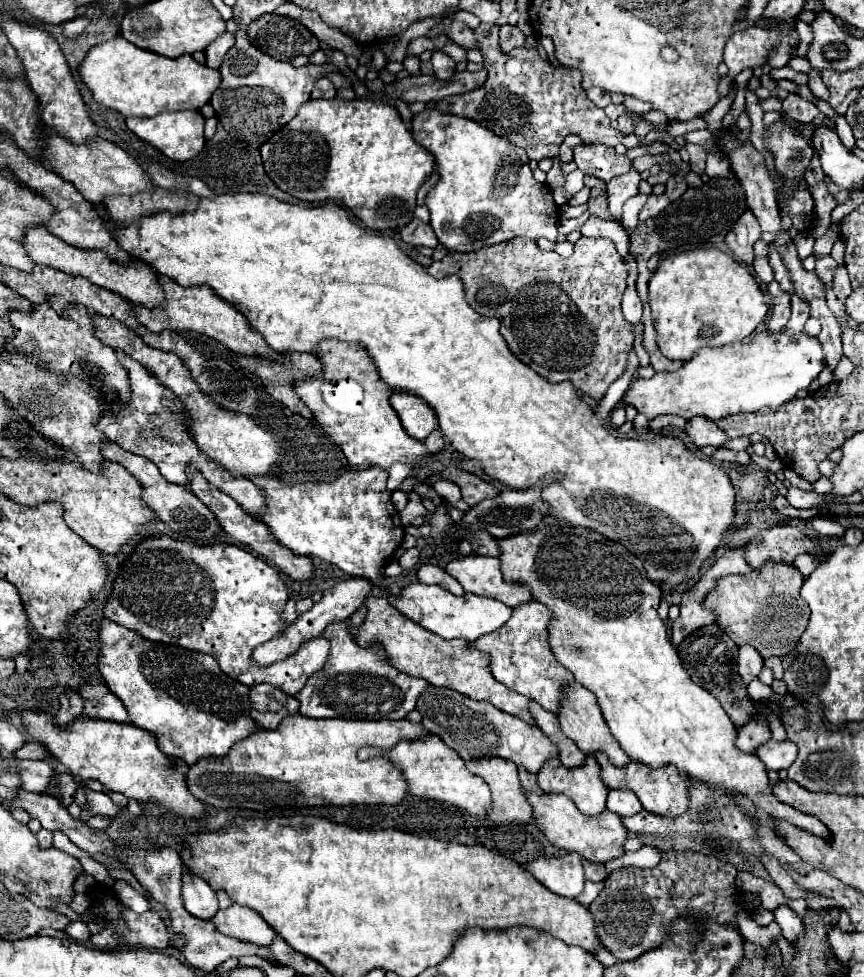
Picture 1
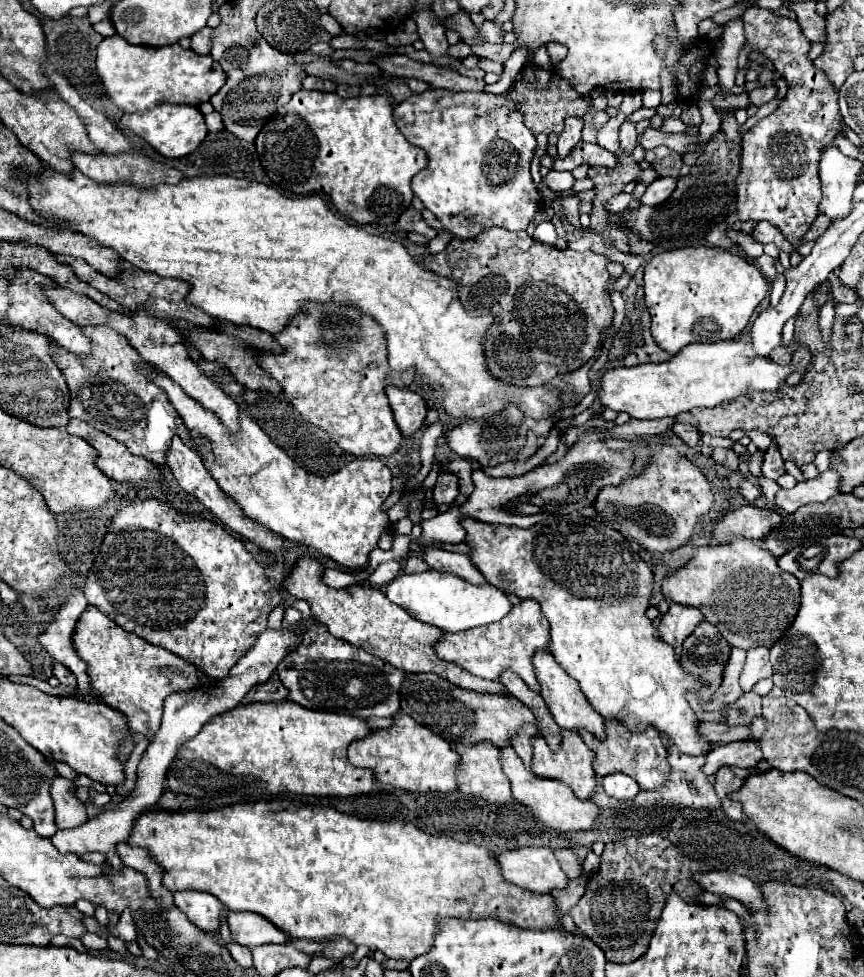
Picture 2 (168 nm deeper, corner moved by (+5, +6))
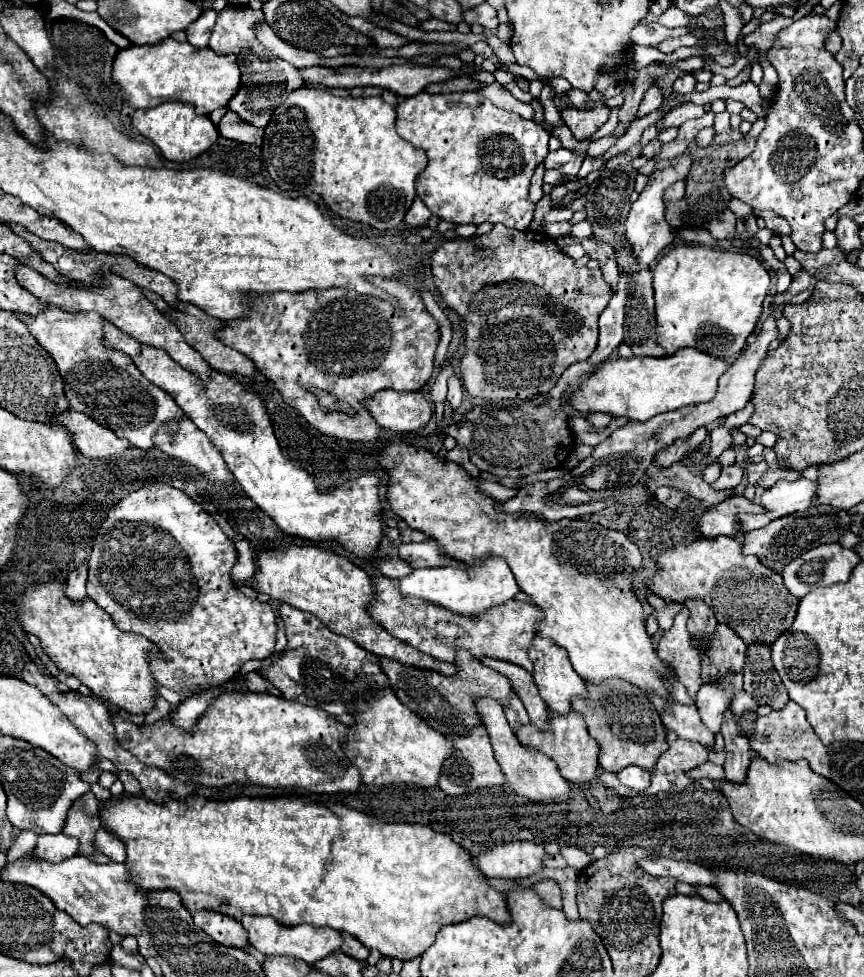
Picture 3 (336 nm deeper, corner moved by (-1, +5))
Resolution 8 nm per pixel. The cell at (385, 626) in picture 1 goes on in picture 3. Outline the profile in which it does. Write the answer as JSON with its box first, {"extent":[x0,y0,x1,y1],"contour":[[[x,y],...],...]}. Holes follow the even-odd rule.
{"extent":[252,545,458,677],"contour":[[[294,545],[286,549],[264,551],[258,555],[258,571],[252,579],[252,587],[260,593],[268,593],[272,599],[284,601],[300,611],[316,615],[330,631],[352,639],[362,649],[378,657],[386,657],[410,667],[438,671],[448,677],[458,675],[456,665],[438,661],[434,657],[420,653],[414,647],[408,647],[404,641],[392,637],[378,621],[374,621],[372,615],[368,613],[370,601],[376,599],[372,579],[364,569],[360,569],[346,557],[340,557],[328,549],[314,545],[300,545],[300,547]]]}

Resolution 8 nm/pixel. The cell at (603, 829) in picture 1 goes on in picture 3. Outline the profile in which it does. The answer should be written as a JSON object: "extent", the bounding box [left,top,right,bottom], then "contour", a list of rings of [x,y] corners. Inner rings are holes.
{"extent":[480,701,572,801],"contour":[[[480,701],[480,715],[484,715],[484,723],[486,723],[486,729],[492,739],[496,761],[500,763],[508,785],[520,797],[526,797],[530,801],[570,801],[572,787],[560,775],[556,763],[550,757],[544,757],[542,753],[530,751],[524,745],[520,745],[520,741],[516,739],[514,731],[510,729],[510,725],[506,721],[504,709],[500,705],[496,705],[496,701]],[[498,749],[502,749],[502,751],[498,751]]]}

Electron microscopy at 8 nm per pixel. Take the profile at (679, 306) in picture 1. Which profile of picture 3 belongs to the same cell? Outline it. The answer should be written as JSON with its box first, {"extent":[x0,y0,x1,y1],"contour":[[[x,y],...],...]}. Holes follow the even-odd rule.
{"extent":[652,245,770,359],"contour":[[[702,245],[674,247],[668,255],[658,259],[652,277],[658,345],[664,347],[668,355],[682,347],[696,347],[722,359],[740,353],[756,327],[770,287],[770,275],[756,257]]]}

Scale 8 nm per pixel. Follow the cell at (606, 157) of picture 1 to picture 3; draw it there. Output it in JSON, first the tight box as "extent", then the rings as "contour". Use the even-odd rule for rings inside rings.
{"extent":[544,149,586,177],"contour":[[[558,149],[554,153],[548,153],[548,157],[544,159],[544,167],[546,169],[558,169],[562,171],[564,175],[570,175],[570,177],[576,177],[578,171],[580,171],[580,165],[584,161],[586,153],[580,153],[580,151],[570,151],[570,149]]]}

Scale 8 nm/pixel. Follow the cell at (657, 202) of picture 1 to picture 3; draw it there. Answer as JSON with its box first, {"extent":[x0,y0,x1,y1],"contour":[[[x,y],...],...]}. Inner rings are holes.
{"extent":[664,181,684,203],"contour":[[[676,181],[672,183],[666,191],[664,191],[664,203],[670,203],[670,201],[678,201],[684,197],[684,181]]]}

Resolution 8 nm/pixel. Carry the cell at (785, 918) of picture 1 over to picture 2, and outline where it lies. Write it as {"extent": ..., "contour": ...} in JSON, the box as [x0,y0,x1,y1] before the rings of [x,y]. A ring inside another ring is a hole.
{"extent":[694,870,764,910],"contour":[[[712,870],[712,872],[702,872],[702,874],[694,876],[694,880],[706,892],[736,898],[742,904],[746,904],[750,910],[764,908],[764,900],[762,900],[762,894],[760,894],[758,886],[746,876],[740,876],[740,874],[734,874],[734,872],[716,872],[716,870]]]}

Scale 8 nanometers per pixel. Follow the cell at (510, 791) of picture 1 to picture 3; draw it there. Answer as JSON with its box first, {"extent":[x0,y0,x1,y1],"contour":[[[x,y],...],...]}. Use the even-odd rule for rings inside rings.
{"extent":[438,729,506,795],"contour":[[[474,729],[472,733],[464,735],[464,737],[454,735],[452,743],[454,743],[452,761],[444,763],[444,769],[442,769],[440,781],[438,781],[438,787],[446,795],[464,795],[464,793],[470,793],[474,789],[480,789],[480,787],[496,787],[496,785],[506,783],[504,773],[502,773],[498,761],[494,759],[490,737],[488,737],[486,729]]]}

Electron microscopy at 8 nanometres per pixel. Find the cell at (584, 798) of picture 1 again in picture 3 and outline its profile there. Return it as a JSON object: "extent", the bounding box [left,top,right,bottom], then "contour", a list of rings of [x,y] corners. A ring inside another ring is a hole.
{"extent":[516,711,600,785],"contour":[[[572,711],[570,717],[564,717],[564,715],[558,715],[558,713],[550,713],[550,723],[548,723],[548,729],[546,731],[536,729],[534,725],[528,725],[524,729],[518,729],[516,731],[516,737],[522,739],[528,749],[536,749],[536,751],[548,755],[552,761],[556,761],[560,773],[568,781],[578,783],[578,785],[588,785],[596,777],[600,747],[588,735],[583,717],[578,712]]]}

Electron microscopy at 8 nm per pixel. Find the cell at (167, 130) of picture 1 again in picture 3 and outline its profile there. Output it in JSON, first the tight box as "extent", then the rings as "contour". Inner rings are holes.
{"extent":[132,101,218,163],"contour":[[[166,101],[158,107],[136,111],[132,115],[132,125],[144,137],[148,137],[156,147],[160,147],[162,155],[168,161],[176,161],[176,163],[184,163],[184,161],[190,161],[190,159],[198,157],[200,153],[204,153],[218,139],[216,125],[210,121],[210,117],[198,115],[194,111],[194,105],[180,103],[180,101]]]}

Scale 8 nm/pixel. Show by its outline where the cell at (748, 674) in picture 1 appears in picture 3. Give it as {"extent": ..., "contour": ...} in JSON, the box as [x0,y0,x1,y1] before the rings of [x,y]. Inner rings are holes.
{"extent":[696,671,744,733],"contour":[[[730,671],[722,679],[716,681],[714,685],[704,683],[700,687],[700,691],[696,693],[698,713],[700,713],[702,721],[708,725],[708,729],[712,733],[718,733],[720,731],[720,723],[722,723],[722,717],[724,717],[728,705],[732,703],[732,699],[738,693],[744,691],[742,671]]]}

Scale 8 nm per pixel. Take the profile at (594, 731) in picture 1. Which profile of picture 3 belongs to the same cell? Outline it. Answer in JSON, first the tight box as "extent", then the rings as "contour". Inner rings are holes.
{"extent":[528,635,588,715],"contour":[[[536,635],[534,641],[532,641],[532,645],[530,645],[530,649],[528,649],[528,653],[530,653],[530,659],[534,661],[534,673],[532,673],[532,677],[534,677],[534,683],[536,683],[538,691],[540,691],[540,697],[548,703],[548,707],[554,713],[568,715],[572,711],[570,701],[574,697],[588,697],[586,683],[582,681],[582,677],[576,675],[576,671],[572,669],[570,661],[568,661],[568,655],[564,653],[562,647],[558,647],[556,643],[552,643],[552,641]]]}

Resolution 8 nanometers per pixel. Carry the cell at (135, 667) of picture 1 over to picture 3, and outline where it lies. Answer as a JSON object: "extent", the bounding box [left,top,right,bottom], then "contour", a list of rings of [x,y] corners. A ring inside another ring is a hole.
{"extent":[16,581,164,715],"contour":[[[56,581],[30,587],[16,601],[22,627],[42,641],[42,649],[60,669],[76,675],[98,699],[104,699],[110,707],[126,709],[130,715],[148,715],[154,709],[158,687],[148,661],[152,657],[164,659],[164,653],[152,641],[120,631],[92,599],[70,603],[64,597],[64,585]]]}

